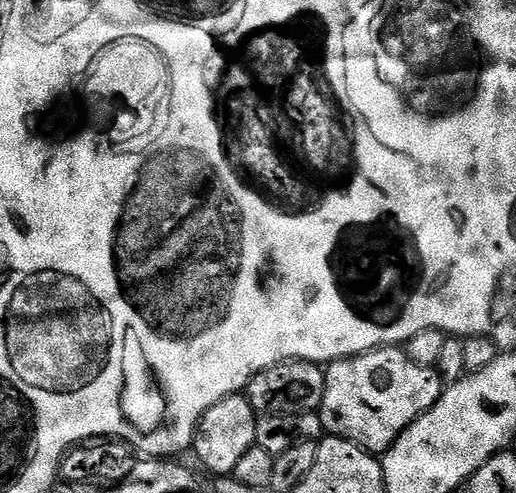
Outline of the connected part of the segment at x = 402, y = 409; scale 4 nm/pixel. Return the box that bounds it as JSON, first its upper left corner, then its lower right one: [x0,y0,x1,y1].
[318,347,442,454]

